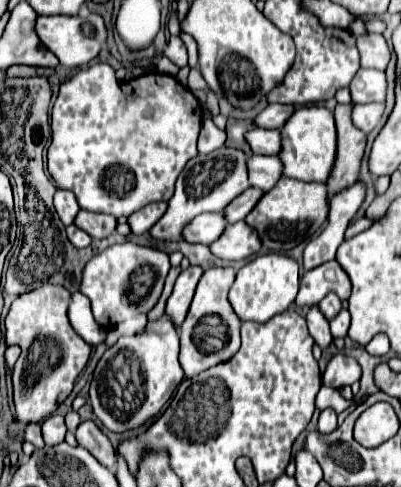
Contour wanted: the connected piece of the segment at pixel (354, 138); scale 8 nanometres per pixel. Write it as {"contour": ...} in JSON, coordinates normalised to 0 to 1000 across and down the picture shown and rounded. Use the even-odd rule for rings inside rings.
{"contour":[[[840,214],[835,222],[840,320],[835,320],[830,349],[815,366],[820,407],[830,407],[835,398],[885,378],[895,341],[900,341],[900,324],[905,324],[905,308],[910,308],[910,292],[915,292],[915,279],[875,255],[875,222],[880,214],[870,218]]]}

